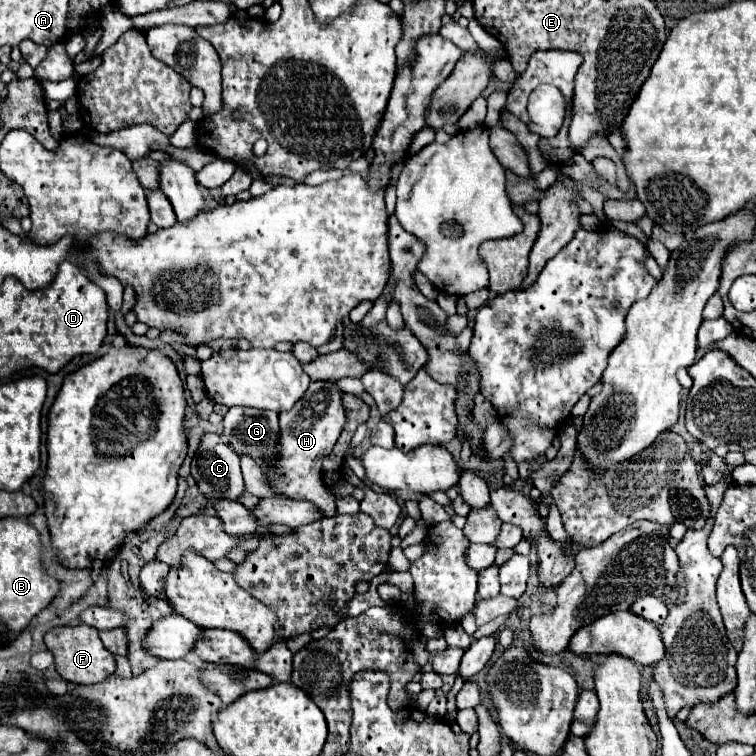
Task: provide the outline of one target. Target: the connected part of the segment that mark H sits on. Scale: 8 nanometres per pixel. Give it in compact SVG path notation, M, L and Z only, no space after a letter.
M312 382L304 398L290 410L280 414L280 460L268 470L272 490L296 500L310 500L326 516L336 512L336 496L322 482L322 460L332 452L342 426L346 422L346 410L342 406L342 390L336 382Z

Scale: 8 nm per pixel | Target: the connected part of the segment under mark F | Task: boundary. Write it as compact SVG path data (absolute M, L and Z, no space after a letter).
M84 624L56 626L44 636L44 642L46 642L48 650L54 654L58 674L68 682L74 682L74 684L98 684L98 682L106 680L108 676L112 676L114 670L116 670L114 656L102 646L98 630L94 630L92 626L84 626Z

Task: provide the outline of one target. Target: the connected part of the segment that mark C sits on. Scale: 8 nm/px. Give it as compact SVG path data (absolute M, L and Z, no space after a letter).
M206 434L192 460L192 476L204 496L238 500L244 492L240 456L220 440L218 434Z

